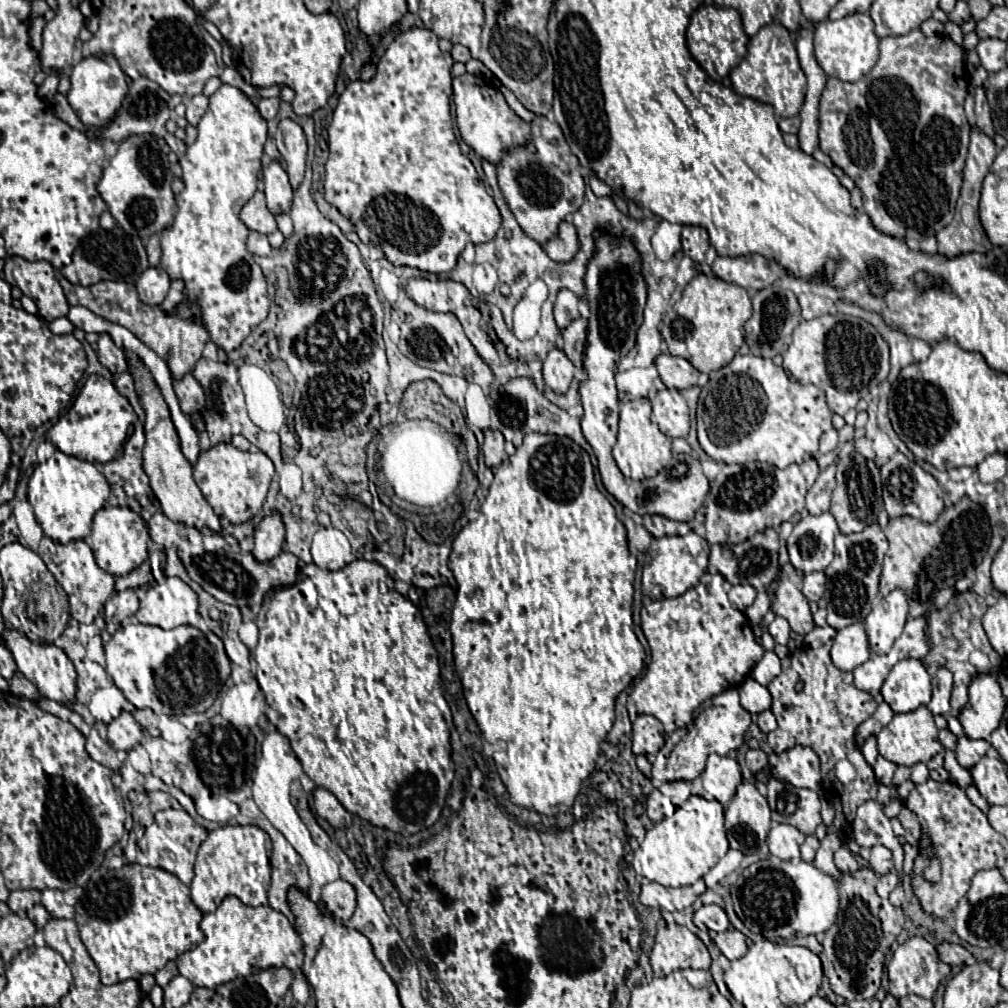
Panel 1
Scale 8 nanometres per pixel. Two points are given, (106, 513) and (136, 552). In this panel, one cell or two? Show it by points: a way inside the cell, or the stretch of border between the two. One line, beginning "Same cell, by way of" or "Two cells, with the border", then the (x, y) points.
Same cell, by way of (120, 522)

